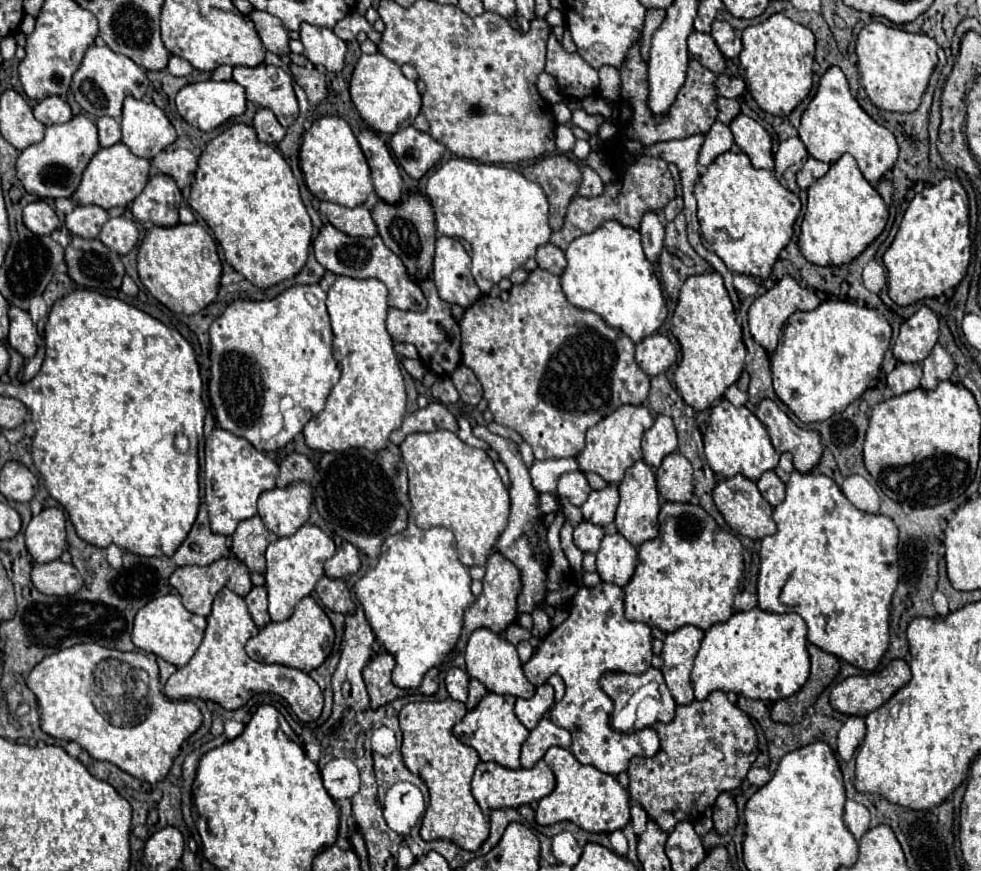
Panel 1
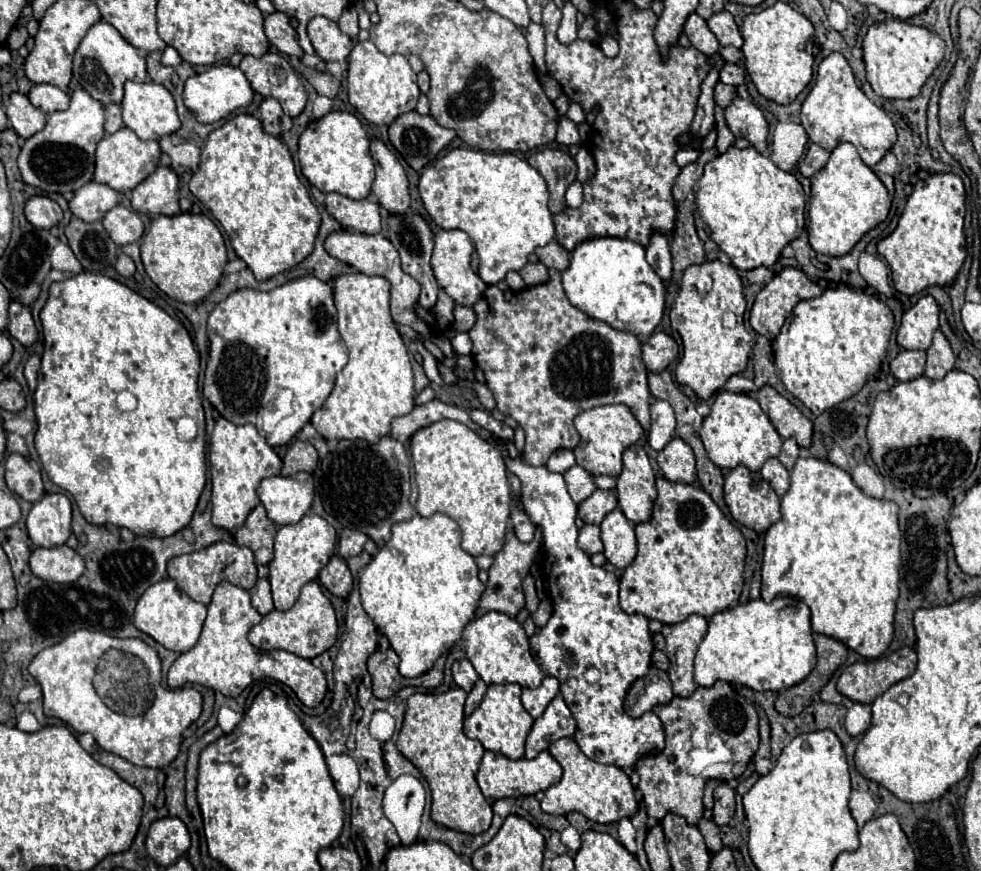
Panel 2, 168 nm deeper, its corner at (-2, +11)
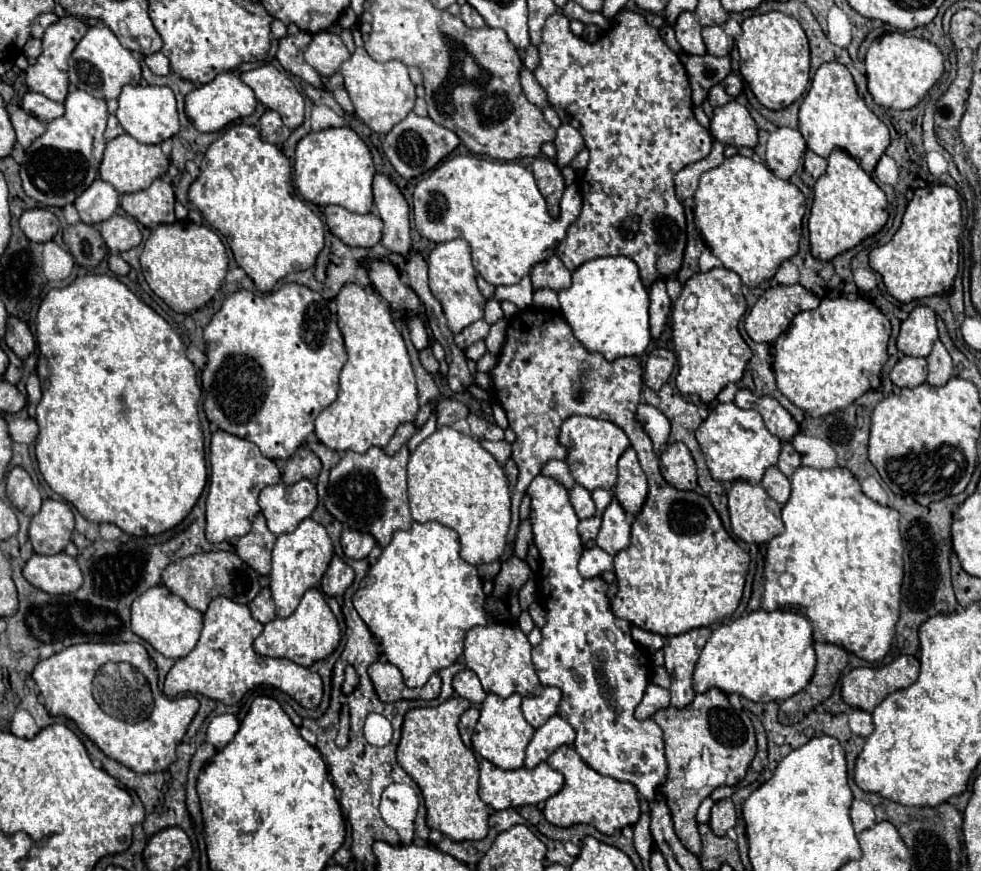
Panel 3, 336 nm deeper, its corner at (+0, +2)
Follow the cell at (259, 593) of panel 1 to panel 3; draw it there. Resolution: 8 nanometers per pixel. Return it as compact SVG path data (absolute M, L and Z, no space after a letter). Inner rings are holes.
M262 588L258 592L258 596L248 606L252 610L252 616L262 624L268 624L270 620L276 618L276 610L274 610L274 600L272 600L272 594L270 594L270 588Z

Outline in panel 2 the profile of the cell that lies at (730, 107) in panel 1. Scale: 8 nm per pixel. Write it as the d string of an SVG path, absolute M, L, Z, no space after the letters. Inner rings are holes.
M716 83L716 87L714 87L714 101L724 109L724 107L728 107L732 101L734 101L734 97L736 97L736 87L732 87L732 85L724 85L724 83Z

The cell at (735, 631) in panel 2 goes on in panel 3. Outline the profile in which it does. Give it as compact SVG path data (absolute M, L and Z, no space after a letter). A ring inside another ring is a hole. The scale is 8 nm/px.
M756 610L744 618L738 618L730 624L720 624L714 628L712 636L708 638L706 646L700 652L696 670L694 670L694 690L698 694L708 692L710 688L720 688L722 692L730 694L736 692L754 702L772 702L772 700L786 700L800 690L804 690L816 670L816 656L812 648L812 622L796 612L790 610Z

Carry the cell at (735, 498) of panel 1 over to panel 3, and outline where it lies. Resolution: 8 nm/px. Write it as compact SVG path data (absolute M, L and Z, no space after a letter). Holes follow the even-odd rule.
M736 480L736 482L732 482L732 488L728 490L728 512L730 512L730 524L732 524L730 528L744 542L764 544L770 538L782 534L784 526L780 520L780 508L782 506L778 502L774 502L760 484Z

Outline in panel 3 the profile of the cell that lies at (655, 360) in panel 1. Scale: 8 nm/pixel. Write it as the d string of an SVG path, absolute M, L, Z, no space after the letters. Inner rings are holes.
M654 348L648 354L648 360L646 360L644 382L652 390L660 390L660 386L670 378L670 374L674 370L674 364L676 364L674 352L670 352L666 348Z

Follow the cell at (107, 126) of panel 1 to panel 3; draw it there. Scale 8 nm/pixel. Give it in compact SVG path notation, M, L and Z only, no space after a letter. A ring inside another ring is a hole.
M112 114L110 118L108 118L108 128L106 128L106 140L112 140L112 138L116 138L116 136L120 136L120 134L124 134L124 128L120 126L120 122L118 122L118 118Z

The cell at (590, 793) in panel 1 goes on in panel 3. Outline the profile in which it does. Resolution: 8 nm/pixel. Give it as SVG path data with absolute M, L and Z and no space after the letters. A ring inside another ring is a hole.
M560 746L554 754L548 756L548 766L558 770L564 776L564 788L546 800L544 816L554 826L574 826L574 824L590 824L602 834L614 834L626 826L634 826L640 818L640 806L636 788L628 782L614 780L610 776L602 776L596 770L592 770L578 752L570 746Z

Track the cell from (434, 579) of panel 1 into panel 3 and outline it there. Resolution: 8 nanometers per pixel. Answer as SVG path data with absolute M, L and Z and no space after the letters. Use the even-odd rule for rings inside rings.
M414 522L410 530L394 532L392 542L382 550L378 562L368 570L354 596L354 608L370 632L380 640L386 660L400 668L408 688L420 688L432 674L454 664L462 656L464 636L474 626L486 626L486 596L476 566L460 558L458 534L440 522Z

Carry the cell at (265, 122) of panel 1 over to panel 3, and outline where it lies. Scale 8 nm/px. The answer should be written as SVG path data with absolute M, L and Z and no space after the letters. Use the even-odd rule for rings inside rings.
M266 110L260 118L260 136L262 140L270 142L270 144L278 144L280 138L278 138L278 130L282 128L282 118L278 112L274 110Z

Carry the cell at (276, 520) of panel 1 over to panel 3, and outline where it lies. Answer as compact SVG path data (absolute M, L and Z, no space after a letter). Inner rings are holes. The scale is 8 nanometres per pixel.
M300 480L292 486L266 486L258 496L258 506L266 516L272 534L292 532L298 522L308 518L318 504L316 488L310 480Z

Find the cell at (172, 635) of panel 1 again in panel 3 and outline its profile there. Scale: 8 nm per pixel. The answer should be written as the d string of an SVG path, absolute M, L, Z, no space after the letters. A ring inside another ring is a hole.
M158 584L146 590L132 602L132 632L152 644L166 658L184 658L190 654L198 642L202 630L202 614L182 602L176 594L172 594L166 584Z

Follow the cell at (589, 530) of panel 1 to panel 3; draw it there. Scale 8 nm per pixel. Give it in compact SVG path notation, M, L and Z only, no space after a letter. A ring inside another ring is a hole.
M594 546L594 548L586 548L582 552L578 570L584 578L594 578L600 576L606 570L612 570L612 556L608 556L602 548Z

